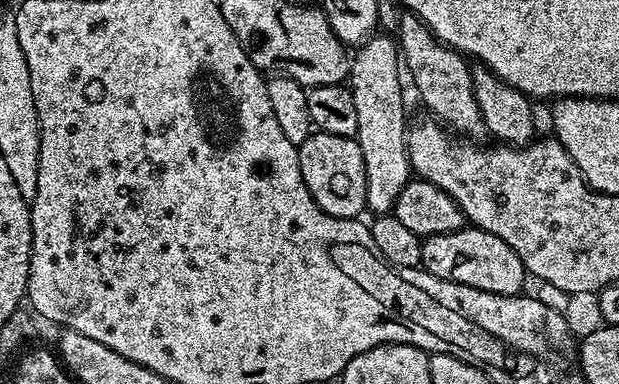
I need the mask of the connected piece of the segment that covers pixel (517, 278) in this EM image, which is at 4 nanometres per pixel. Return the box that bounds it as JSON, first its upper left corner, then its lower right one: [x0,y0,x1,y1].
[420,224,527,297]

